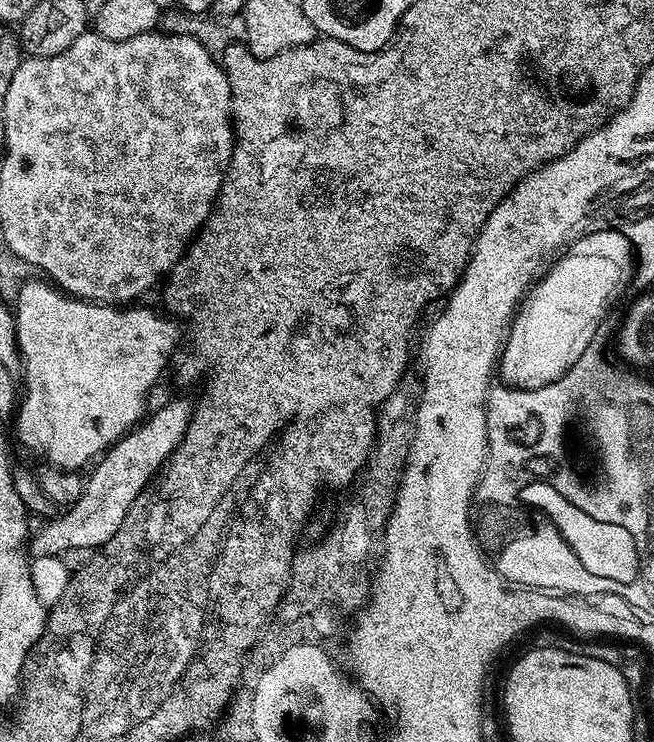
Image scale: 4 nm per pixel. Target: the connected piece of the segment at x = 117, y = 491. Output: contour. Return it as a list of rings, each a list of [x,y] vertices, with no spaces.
[[[172,400],[162,405],[152,417],[149,415],[135,428],[125,432],[99,457],[98,463],[91,469],[93,472],[89,476],[87,474],[83,481],[84,490],[78,500],[41,523],[44,525],[37,532],[35,529],[31,533],[31,555],[63,557],[64,552],[76,552],[79,548],[95,550],[110,542],[118,526],[122,526],[122,518],[126,518],[134,498],[142,494],[152,477],[159,473],[161,466],[171,458],[173,450],[184,440],[193,411],[191,403]]]

